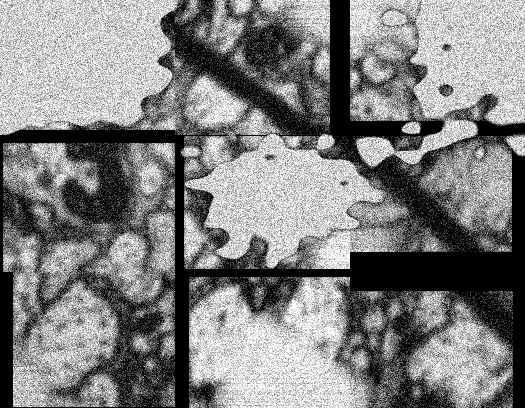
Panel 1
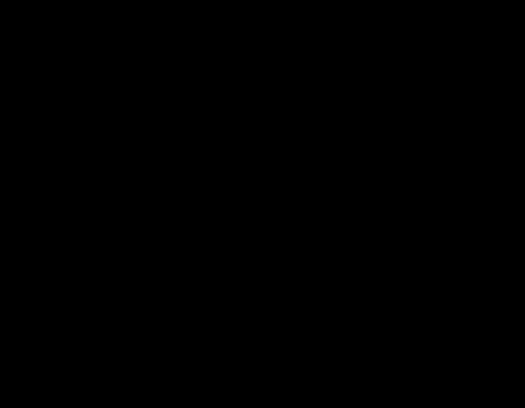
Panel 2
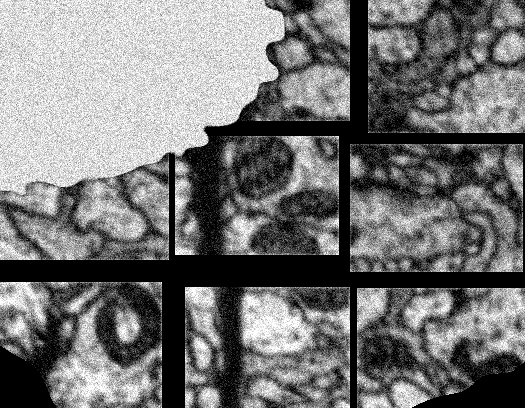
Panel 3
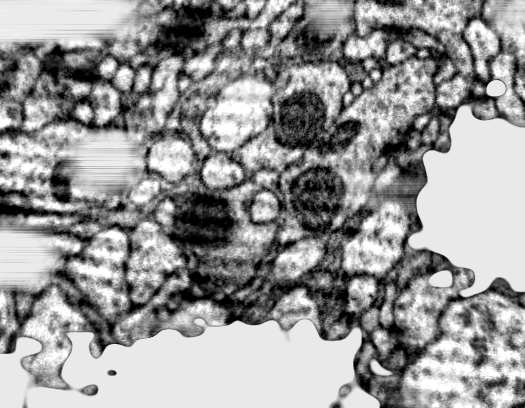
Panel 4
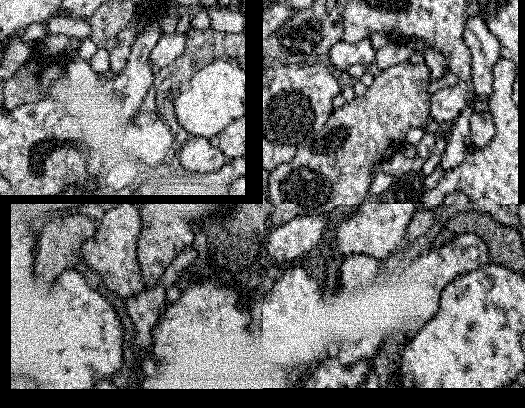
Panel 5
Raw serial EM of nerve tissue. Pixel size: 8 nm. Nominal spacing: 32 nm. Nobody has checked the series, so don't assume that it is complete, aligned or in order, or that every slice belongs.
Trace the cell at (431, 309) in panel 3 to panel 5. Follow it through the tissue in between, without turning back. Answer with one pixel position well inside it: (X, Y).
(344, 55)

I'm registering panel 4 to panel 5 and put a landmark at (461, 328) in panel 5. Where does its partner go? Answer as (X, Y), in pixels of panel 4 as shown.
(468, 353)

